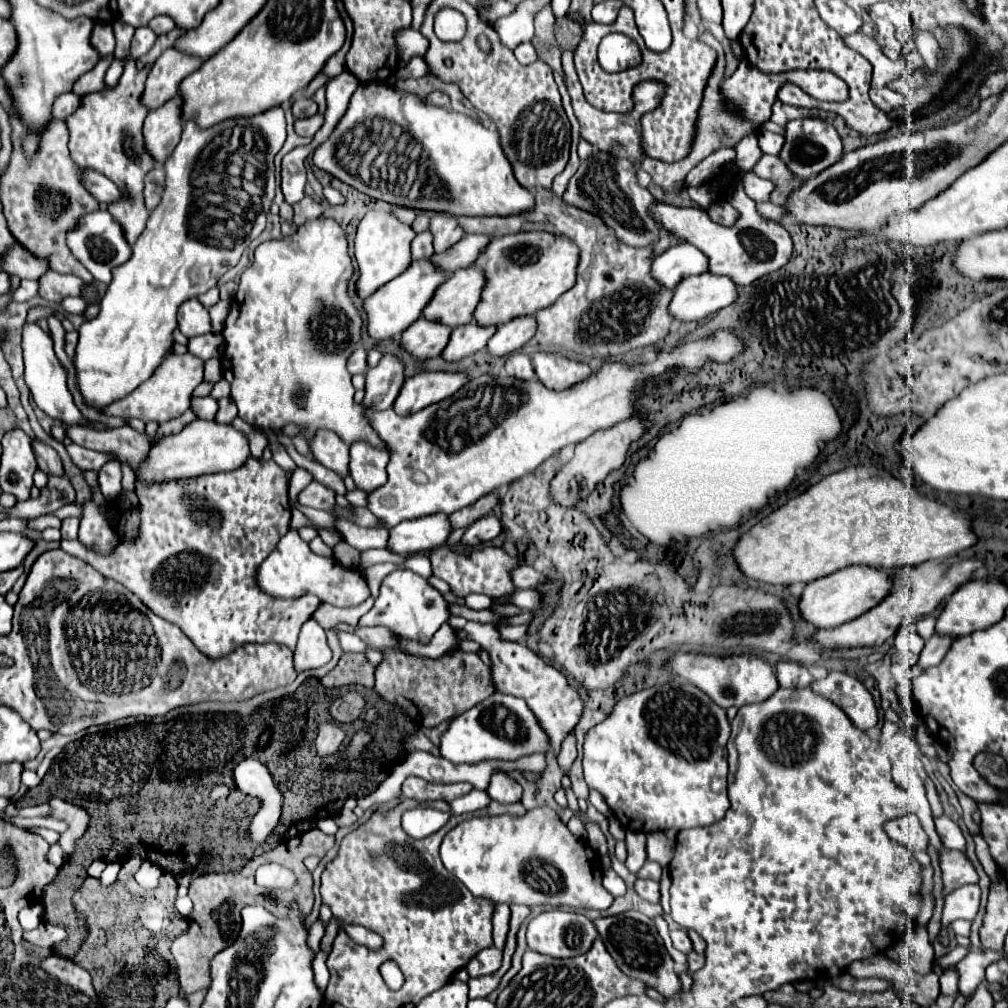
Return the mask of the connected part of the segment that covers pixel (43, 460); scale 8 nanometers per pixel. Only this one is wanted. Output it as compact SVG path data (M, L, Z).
M35 441L35 459L37 459L37 465L41 471L45 471L49 477L57 475L57 477L63 477L65 475L65 469L63 469L63 463L57 455L55 449L51 449L49 445L41 443L41 441Z

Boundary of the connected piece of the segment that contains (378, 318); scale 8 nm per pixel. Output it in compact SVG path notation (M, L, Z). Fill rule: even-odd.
M429 259L413 261L405 273L401 273L399 277L395 277L393 281L389 281L387 285L377 289L371 297L367 297L363 301L369 337L373 337L375 341L383 341L383 339L391 339L395 335L401 335L411 323L415 323L421 317L421 311L425 309L425 305L431 301L435 289L445 279L447 279L447 275L443 271L435 269L429 263Z

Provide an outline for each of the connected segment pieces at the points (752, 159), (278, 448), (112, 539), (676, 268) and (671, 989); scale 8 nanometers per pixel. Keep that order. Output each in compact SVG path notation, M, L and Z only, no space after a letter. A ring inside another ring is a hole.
M743 137L737 143L735 151L737 151L735 165L739 165L739 169L743 169L743 171L751 171L755 167L755 163L763 157L763 151L759 147L757 137Z
M269 441L270 449L272 450L272 459L285 471L293 473L297 465L285 451L281 445L275 445Z
M85 471L85 479L93 487L93 499L83 505L83 517L81 517L81 525L79 525L79 541L85 547L89 547L101 555L111 555L115 551L115 547L119 545L119 533L109 521L105 521L99 515L99 505L105 499L97 487L97 473Z
M691 243L669 247L663 255L655 257L649 275L663 287L673 289L681 279L701 275L707 271L707 257Z
M621 913L621 915L613 915L613 917L599 917L595 919L595 927L601 935L601 939L605 939L605 947L611 953L611 957L615 959L617 967L633 977L639 979L643 983L647 983L649 987L657 989L659 993L663 993L667 999L675 999L681 991L681 981L679 975L675 973L675 963L671 959L671 955L667 953L663 939L659 937L653 919L649 919L643 913Z

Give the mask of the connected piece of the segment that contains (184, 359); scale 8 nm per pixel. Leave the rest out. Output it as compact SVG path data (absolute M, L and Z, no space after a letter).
M191 353L185 355L169 355L161 361L161 365L153 371L153 375L141 383L127 399L119 403L111 403L107 407L107 415L115 417L139 417L143 421L169 421L173 417L183 415L189 409L189 397L193 389L203 381L203 361Z

